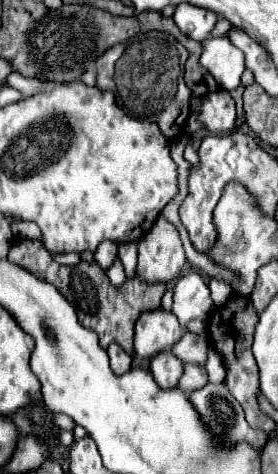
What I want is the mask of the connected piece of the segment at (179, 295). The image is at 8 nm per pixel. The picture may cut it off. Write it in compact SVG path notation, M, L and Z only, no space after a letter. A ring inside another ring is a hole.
M188 274L184 278L174 286L172 312L178 316L181 326L186 326L186 322L194 318L208 320L214 308L208 285L198 274Z

